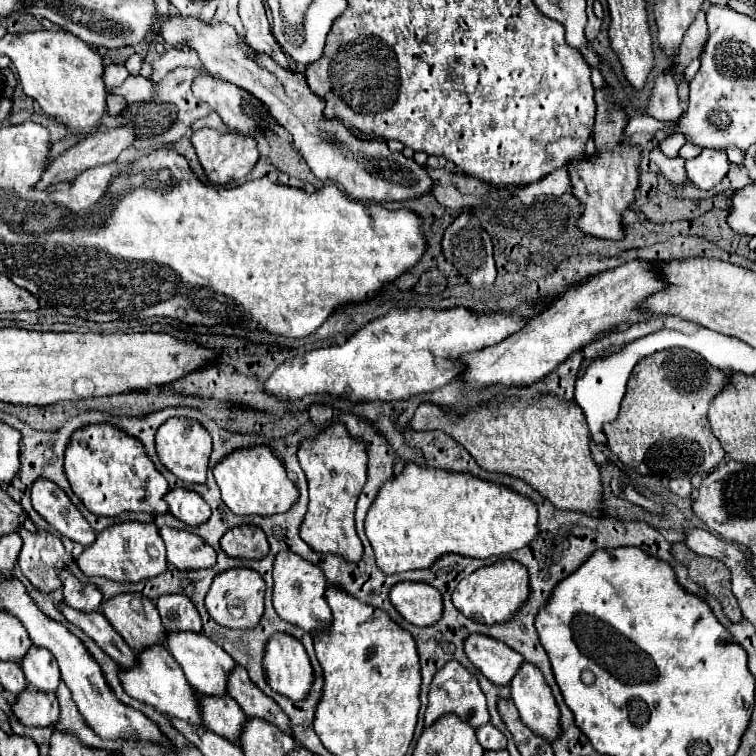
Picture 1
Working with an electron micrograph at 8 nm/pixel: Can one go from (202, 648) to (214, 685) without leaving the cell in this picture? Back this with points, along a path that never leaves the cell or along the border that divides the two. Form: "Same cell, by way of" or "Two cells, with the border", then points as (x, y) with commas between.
Same cell, by way of (211, 666)

